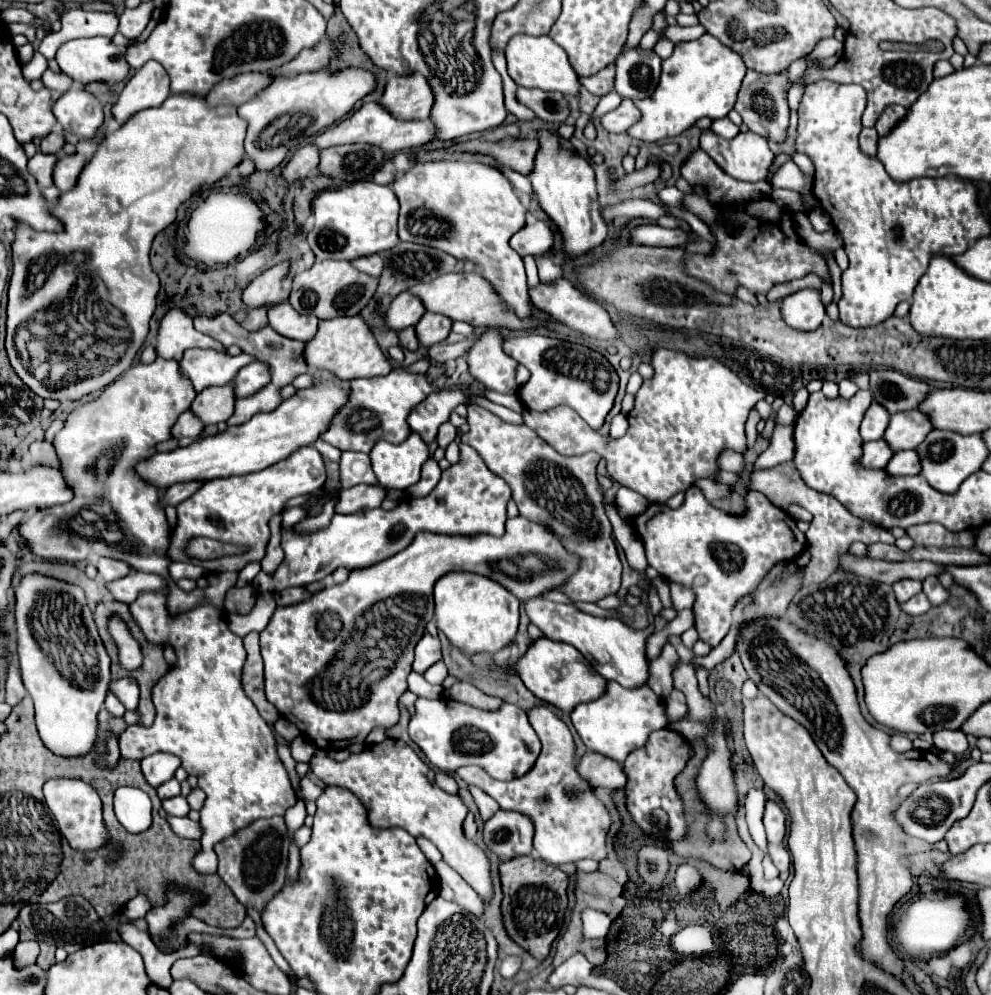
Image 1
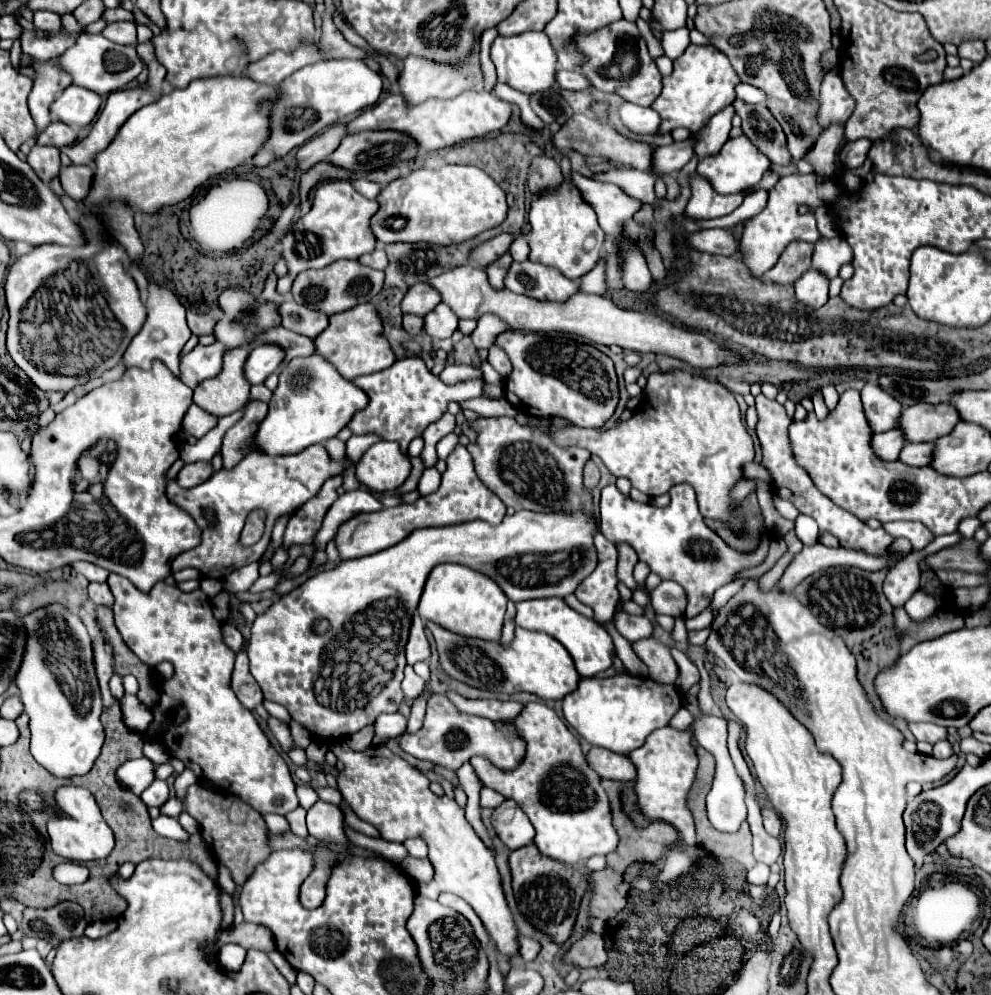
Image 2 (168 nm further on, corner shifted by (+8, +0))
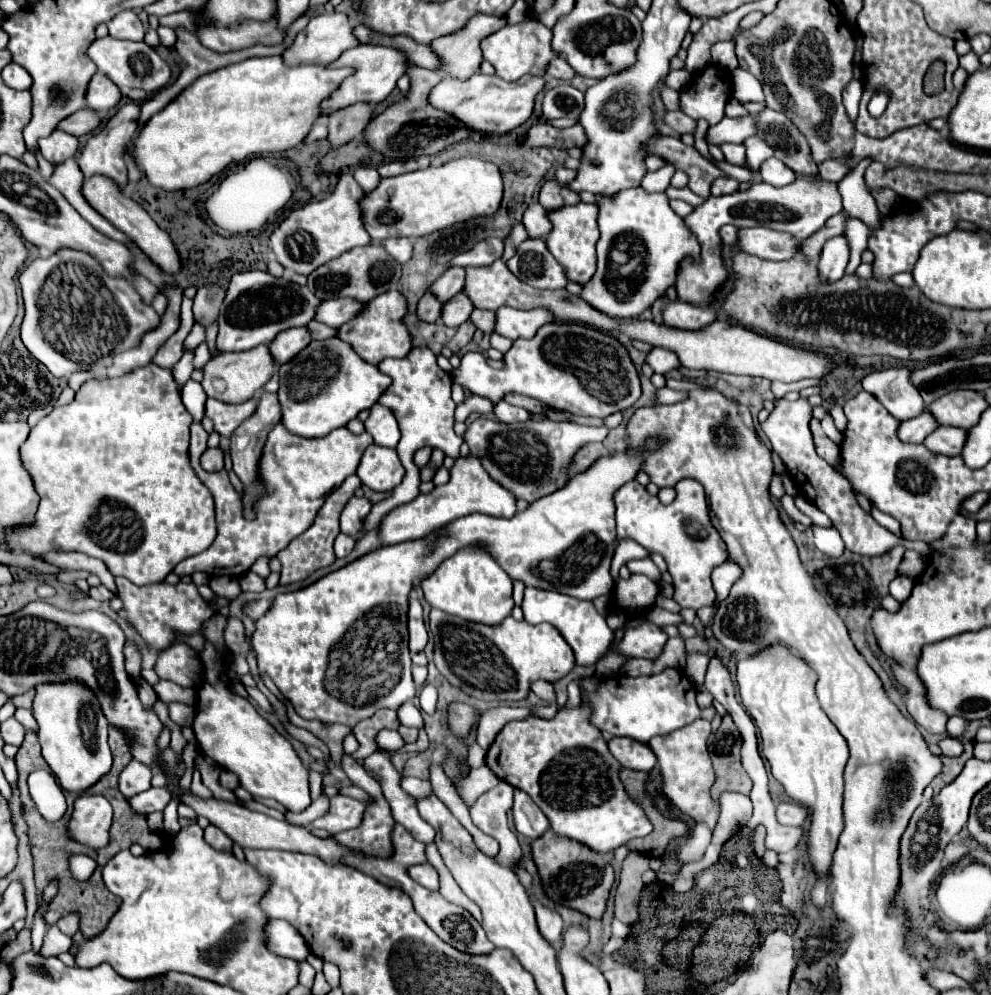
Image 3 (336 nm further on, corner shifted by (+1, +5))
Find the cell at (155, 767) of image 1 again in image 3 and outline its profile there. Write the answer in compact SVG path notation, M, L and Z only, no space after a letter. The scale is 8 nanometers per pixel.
M131 760L119 776L119 790L123 796L133 798L135 794L151 788L151 778L153 778L153 772L151 768L147 768L147 764L139 760Z

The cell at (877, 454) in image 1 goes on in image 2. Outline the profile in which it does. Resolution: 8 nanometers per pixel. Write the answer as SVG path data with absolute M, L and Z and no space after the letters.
M902 429L876 433L872 437L872 449L876 451L878 457L882 457L886 461L896 461L904 445L906 445L906 437L904 437Z

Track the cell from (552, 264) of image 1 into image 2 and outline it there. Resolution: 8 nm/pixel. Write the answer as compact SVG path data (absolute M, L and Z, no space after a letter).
M566 181L554 193L538 197L528 213L530 221L530 261L556 267L568 279L580 279L588 271L594 269L602 255L604 231L598 225L594 209L580 197L574 185Z

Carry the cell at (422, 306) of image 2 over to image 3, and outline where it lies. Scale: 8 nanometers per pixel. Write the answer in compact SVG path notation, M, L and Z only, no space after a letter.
M453 266L443 276L439 276L427 288L427 292L431 292L441 304L445 304L449 298L453 298L457 292L463 290L463 280L465 280L465 270L459 266Z

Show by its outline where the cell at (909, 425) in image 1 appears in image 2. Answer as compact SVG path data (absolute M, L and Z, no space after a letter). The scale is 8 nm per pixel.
M916 403L902 411L898 427L904 429L906 439L910 443L922 443L922 441L936 441L936 437L948 435L958 421L960 417L950 403L940 405Z

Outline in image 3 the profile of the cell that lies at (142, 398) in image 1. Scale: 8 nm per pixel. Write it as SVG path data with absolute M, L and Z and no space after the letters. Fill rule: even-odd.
M155 362L113 380L87 380L71 404L55 408L31 430L21 448L23 462L33 476L41 504L33 524L7 528L3 532L5 548L9 552L23 552L37 558L47 552L83 552L103 560L113 576L125 576L125 572L129 572L127 580L137 586L163 582L181 560L207 550L215 540L211 492L207 492L187 464L191 422L193 418L181 402L181 390L173 378L173 370L161 368ZM103 498L123 506L119 516L133 516L133 526L111 524L109 548L99 548L87 534L89 520Z

